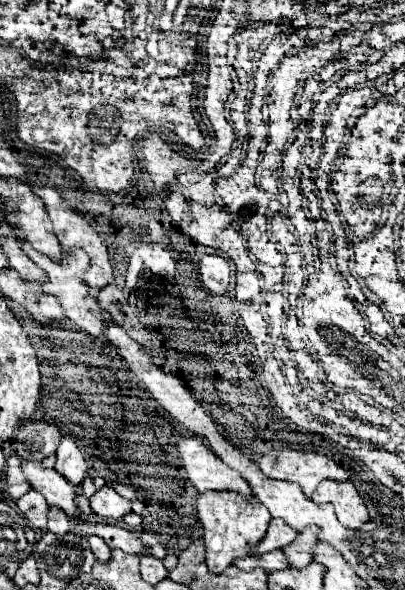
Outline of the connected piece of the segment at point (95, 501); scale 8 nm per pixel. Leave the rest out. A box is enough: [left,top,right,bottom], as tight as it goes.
[90,486,130,522]

